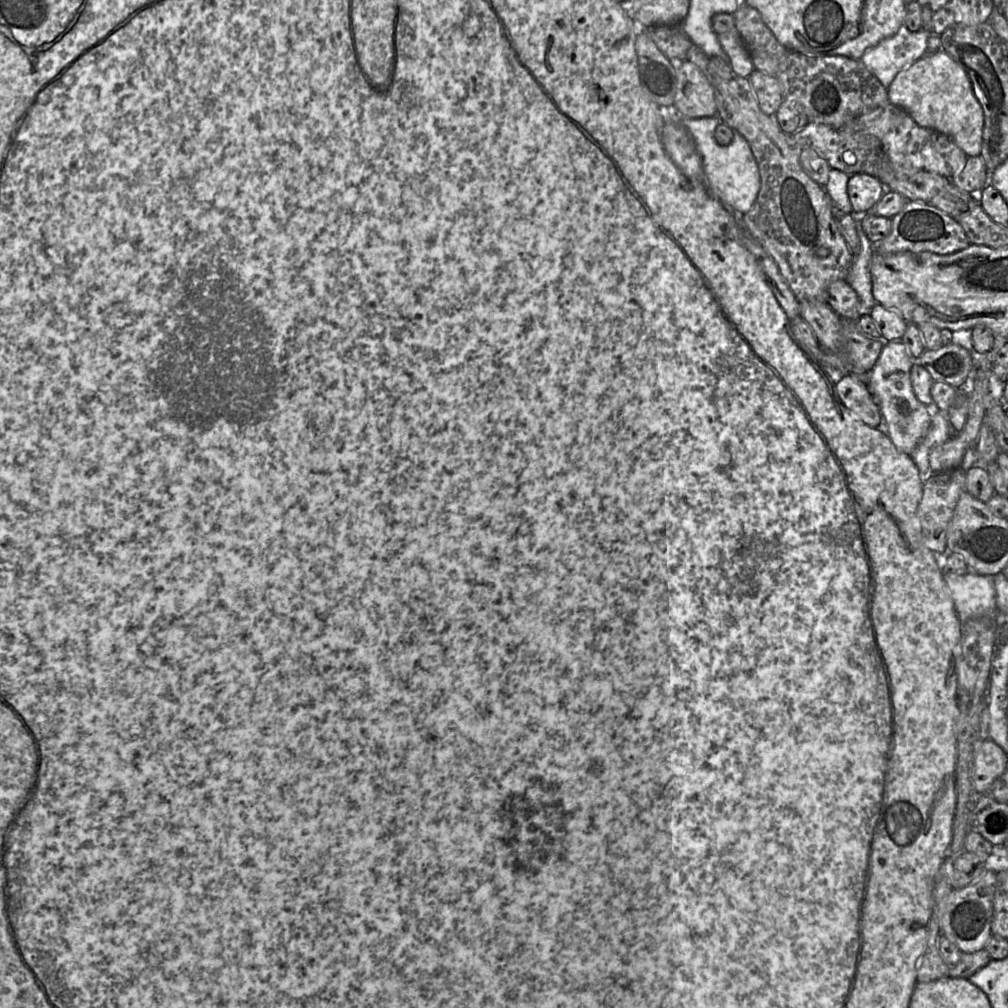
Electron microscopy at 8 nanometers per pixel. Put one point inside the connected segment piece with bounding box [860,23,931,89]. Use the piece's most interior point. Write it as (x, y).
(885, 60)

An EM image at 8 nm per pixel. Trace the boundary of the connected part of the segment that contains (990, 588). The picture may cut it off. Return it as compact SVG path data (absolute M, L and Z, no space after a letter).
M973 571L964 575L943 572L961 623L974 618L995 621L997 616L996 592L993 576Z

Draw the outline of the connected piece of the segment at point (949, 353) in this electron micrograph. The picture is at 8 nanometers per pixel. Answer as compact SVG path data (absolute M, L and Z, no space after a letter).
M949 344L936 350L925 349L913 364L924 367L934 381L944 382L956 389L968 385L968 377L974 367L976 352L961 344Z

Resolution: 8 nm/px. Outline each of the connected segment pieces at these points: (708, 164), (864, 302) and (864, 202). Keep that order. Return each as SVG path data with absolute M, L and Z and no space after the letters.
M718 115L700 118L680 117L680 120L692 134L702 157L710 194L734 214L743 216L751 209L760 190L760 173L749 143L740 133L734 131L733 140L729 145L719 145L714 135L716 127L721 123Z
M860 216L855 217L857 235L860 247L854 255L853 263L848 272L846 281L854 289L859 297L864 312L869 312L876 304L872 292L871 259L874 253L874 245L863 231Z
M864 172L850 176L847 191L854 215L868 212L882 197L887 188L882 182Z

